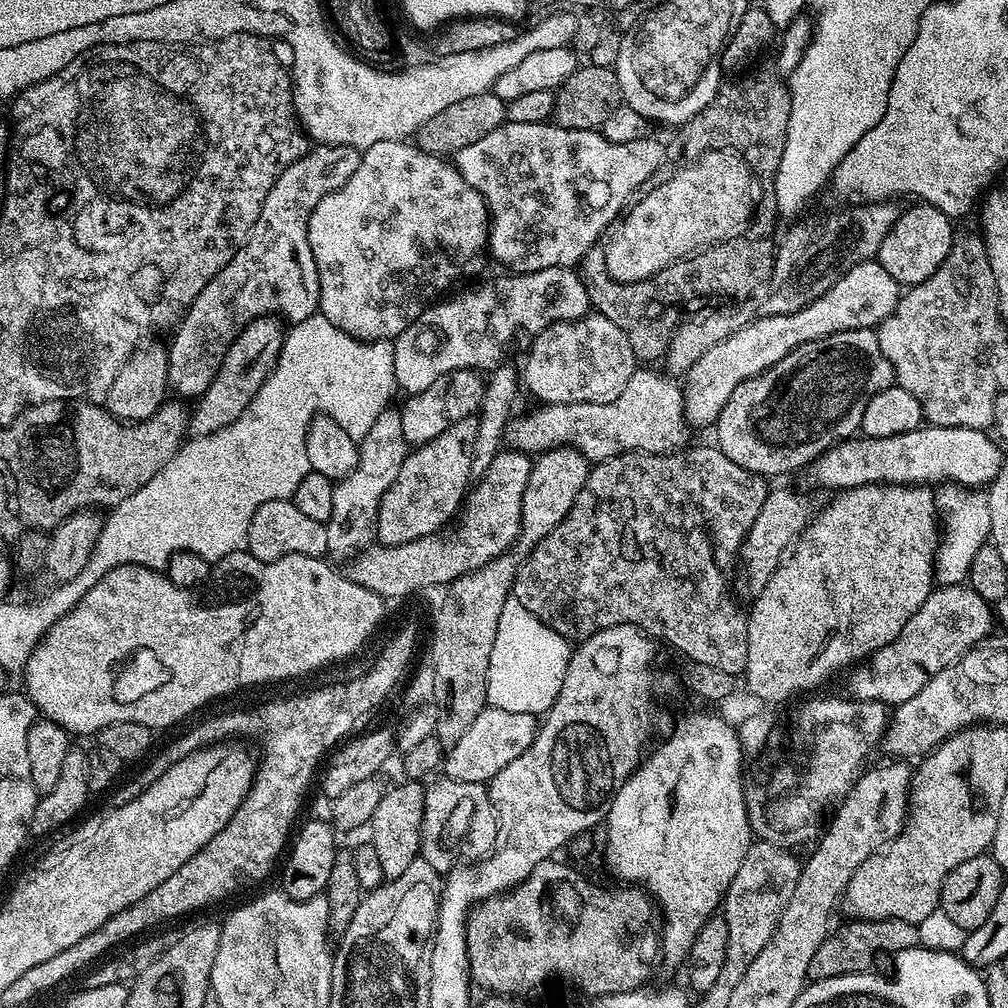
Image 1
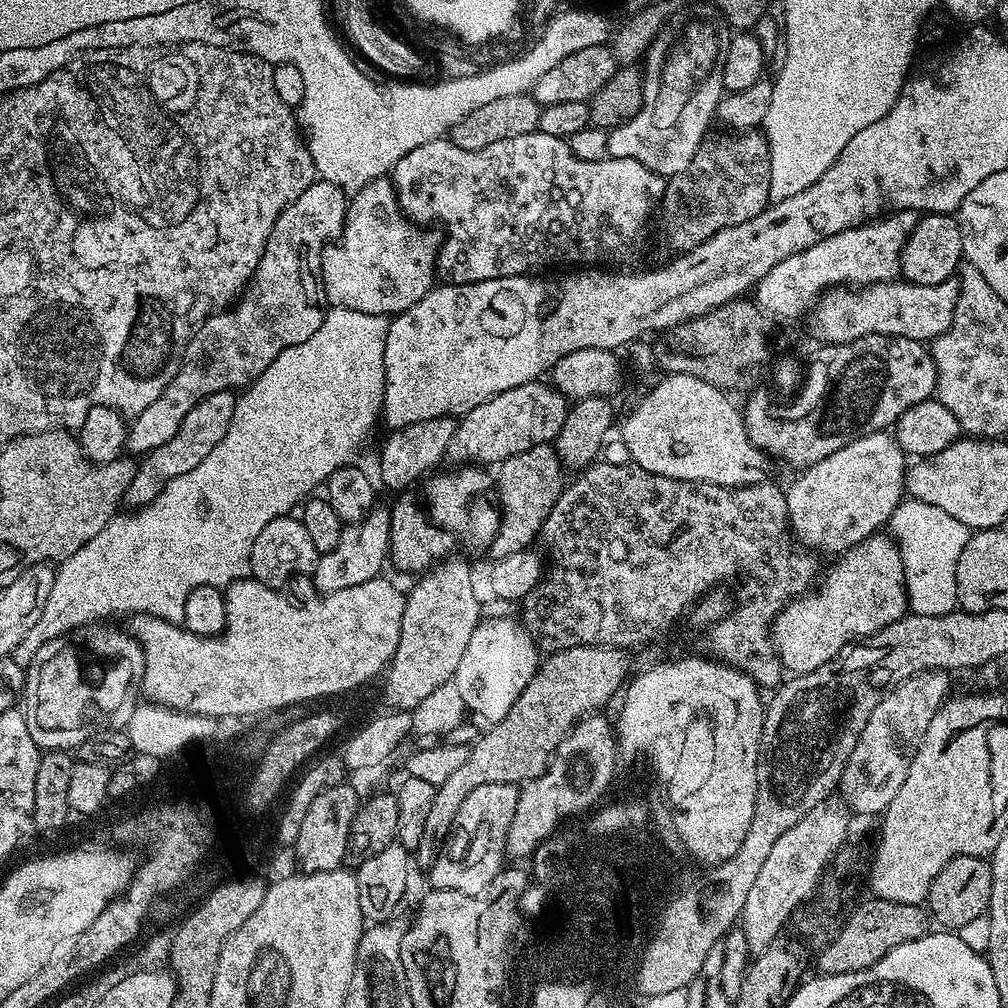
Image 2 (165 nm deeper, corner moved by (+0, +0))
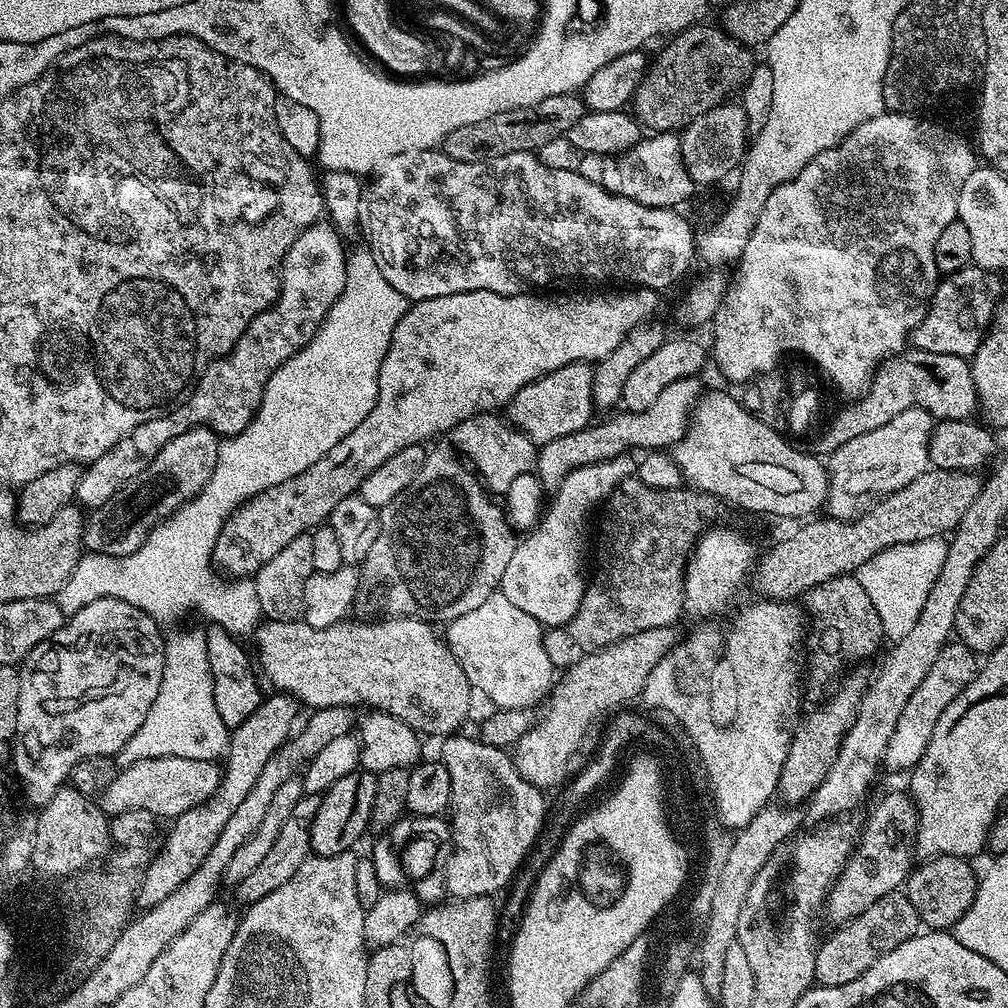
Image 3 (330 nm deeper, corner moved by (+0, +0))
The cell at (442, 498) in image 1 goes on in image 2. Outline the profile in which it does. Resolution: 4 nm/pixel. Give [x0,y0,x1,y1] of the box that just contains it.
[447,380,569,466]

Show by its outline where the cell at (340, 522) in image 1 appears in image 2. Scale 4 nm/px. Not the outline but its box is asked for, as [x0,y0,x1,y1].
[312,506,390,593]

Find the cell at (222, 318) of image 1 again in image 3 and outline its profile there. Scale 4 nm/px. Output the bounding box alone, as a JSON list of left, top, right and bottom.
[76,222,346,510]

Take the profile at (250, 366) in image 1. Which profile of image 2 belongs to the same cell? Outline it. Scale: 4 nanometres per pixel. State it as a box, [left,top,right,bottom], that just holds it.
[124,391,237,510]

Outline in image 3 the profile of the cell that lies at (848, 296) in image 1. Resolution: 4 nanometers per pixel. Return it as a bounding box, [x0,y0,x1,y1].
[910,266,1001,358]

